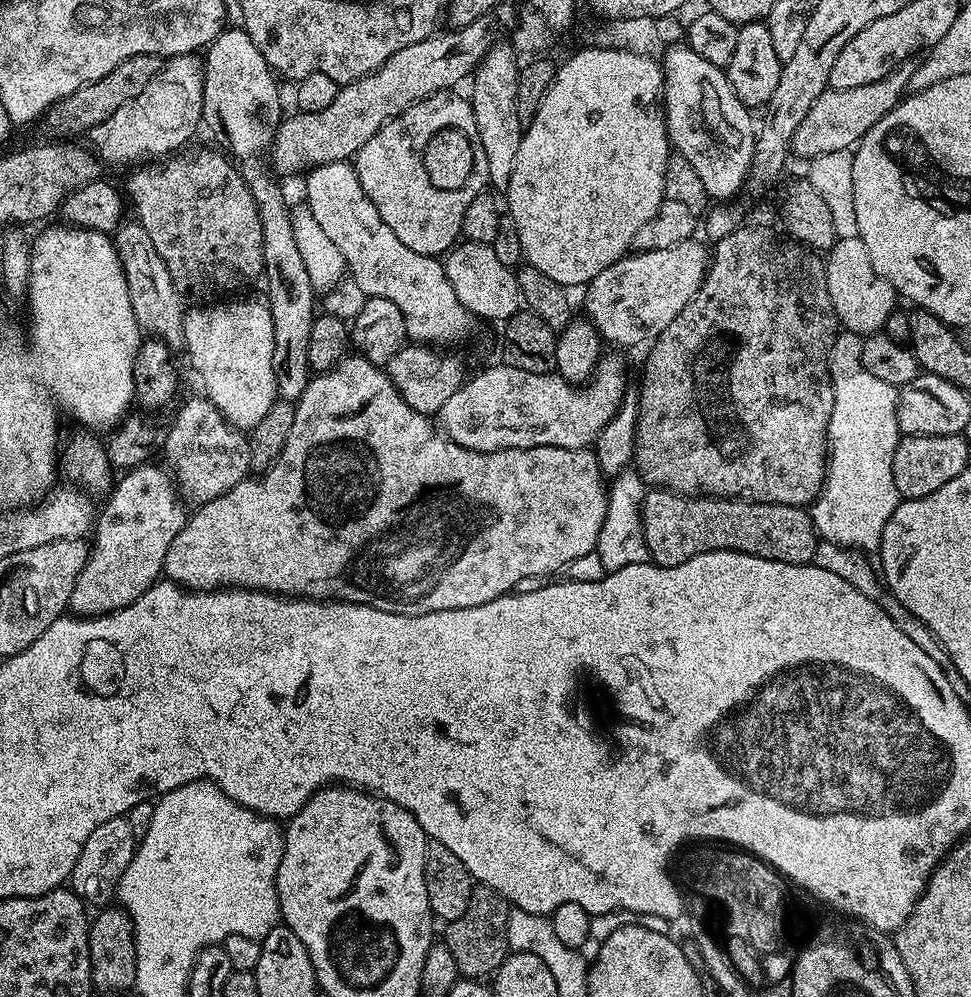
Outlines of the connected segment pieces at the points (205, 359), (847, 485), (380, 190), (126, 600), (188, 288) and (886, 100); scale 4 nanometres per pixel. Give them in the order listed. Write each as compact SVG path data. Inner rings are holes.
M230 298L219 302L210 302L190 307L184 312L183 347L188 358L200 376L208 397L228 423L243 432L250 432L266 416L270 406L276 403L277 380L273 362L274 326L273 315L265 299Z
M847 330L837 335L828 352L828 375L832 378L834 390L834 408L828 427L828 472L824 475L822 490L810 505L812 524L827 543L842 544L846 548L872 554L879 549L886 522L890 522L902 499L898 486L894 486L892 469L894 450L902 439L896 413L898 390L874 378L874 374L862 366L862 339L857 333Z
M456 90L436 92L419 100L403 116L393 116L386 121L382 131L374 134L374 138L370 138L370 142L366 142L366 146L362 146L354 157L362 190L378 210L382 222L394 230L398 242L402 242L402 246L410 246L410 250L418 254L437 258L443 257L461 239L460 227L466 206L470 206L470 202L474 202L476 195L485 191L488 184L486 154L483 150L478 150L480 166L464 192L450 193L432 188L421 168L420 150L423 149L424 140L433 137L436 128L442 128L444 124L458 124L464 130L478 130L471 103L465 97L463 100L458 93ZM384 180L388 183L389 192L384 192Z
M149 462L125 471L103 501L104 509L94 520L96 541L91 541L88 561L70 594L68 607L75 615L91 618L122 610L161 579L166 554L190 512L173 477L154 465Z
M208 148L201 152L188 151L137 167L137 172L128 180L126 200L131 211L132 208L136 211L135 219L150 234L180 296L193 296L196 299L193 301L204 302L209 298L224 298L239 293L243 284L250 283L255 276L257 279L263 273L262 222L239 168L223 151L211 152Z
M903 60L894 71L886 74L886 78L878 78L878 82L849 88L829 87L818 94L818 98L814 98L814 106L810 106L810 114L806 114L794 130L791 151L809 161L818 154L830 154L833 150L855 149L870 126L874 126L874 122L882 122L882 118L886 118L886 114L890 114L890 110L900 103L916 67L912 60Z

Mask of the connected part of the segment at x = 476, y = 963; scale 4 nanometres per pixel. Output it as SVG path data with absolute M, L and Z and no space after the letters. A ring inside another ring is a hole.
M483 886L473 887L470 894L470 906L466 906L466 914L462 918L451 921L442 936L443 943L448 945L450 954L454 954L454 962L458 962L461 977L470 980L488 978L495 973L509 955L510 949L506 938L506 918L510 911L507 900L498 893Z

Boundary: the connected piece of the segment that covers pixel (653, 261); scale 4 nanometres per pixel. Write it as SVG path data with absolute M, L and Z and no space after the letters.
M683 240L666 250L625 254L586 285L586 319L596 327L601 341L632 348L662 334L662 330L682 314L694 294L698 294L710 267L709 257L706 252L704 256L698 240Z

